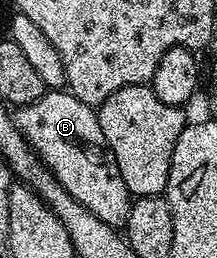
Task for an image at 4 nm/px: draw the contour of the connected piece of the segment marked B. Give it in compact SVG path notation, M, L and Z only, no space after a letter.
M54 88L42 94L40 100L21 107L16 121L39 160L53 172L72 200L78 200L104 224L118 228L125 223L132 195L120 176L120 168L116 168L112 152L106 147L95 107L84 104L65 89Z

